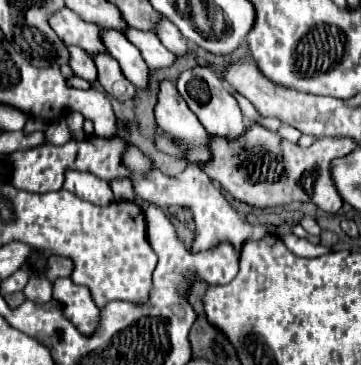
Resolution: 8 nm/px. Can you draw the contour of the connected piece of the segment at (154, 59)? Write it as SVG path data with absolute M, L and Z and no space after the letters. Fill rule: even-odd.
M128 27L126 29L126 37L128 37L130 43L134 43L140 49L144 61L148 63L148 67L152 71L166 69L166 67L172 67L174 65L176 55L170 53L168 49L164 49L164 45L156 37L156 33L144 33L144 31L138 31L138 29Z

